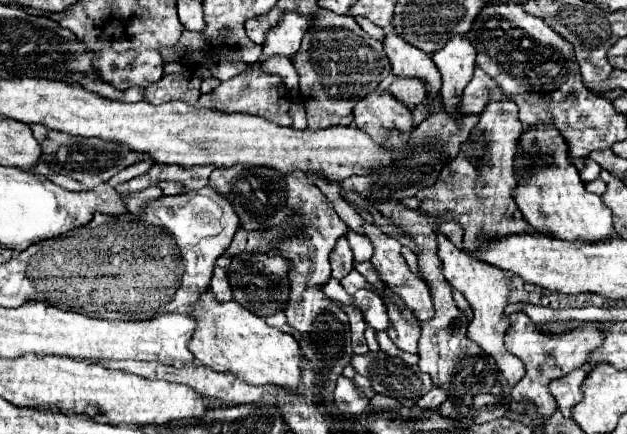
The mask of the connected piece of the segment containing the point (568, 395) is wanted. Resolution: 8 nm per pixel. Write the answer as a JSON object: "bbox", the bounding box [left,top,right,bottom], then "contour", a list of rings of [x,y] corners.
{"bbox":[549,370,585,418],"contour":[[[575,370],[559,380],[553,380],[549,384],[549,390],[551,390],[551,396],[555,398],[557,402],[557,408],[561,410],[561,414],[565,418],[571,418],[571,408],[583,400],[583,394],[581,394],[581,382],[585,380],[585,372],[583,370]]]}

